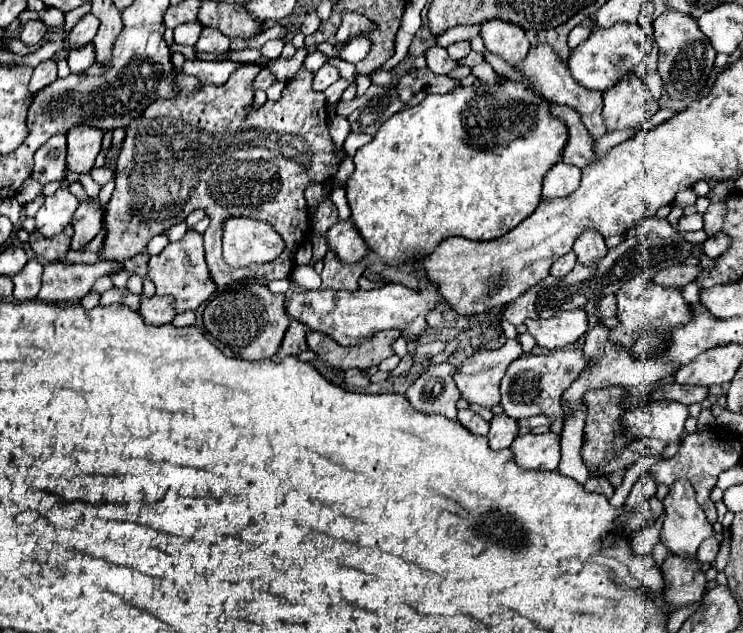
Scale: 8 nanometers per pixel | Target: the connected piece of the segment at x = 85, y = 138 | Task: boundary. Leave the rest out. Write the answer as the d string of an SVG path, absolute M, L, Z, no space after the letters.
M73 128L67 134L67 166L69 172L87 174L101 150L103 132L95 128Z

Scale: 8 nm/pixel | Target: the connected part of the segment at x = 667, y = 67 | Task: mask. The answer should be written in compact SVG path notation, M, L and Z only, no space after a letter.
M667 10L655 20L655 42L659 46L657 70L663 78L663 86L665 86L667 94L673 100L699 98L701 90L705 88L705 84L709 80L713 60L715 60L715 50L713 50L711 42L707 40L707 36L703 36L703 32L699 30L697 22L683 12Z

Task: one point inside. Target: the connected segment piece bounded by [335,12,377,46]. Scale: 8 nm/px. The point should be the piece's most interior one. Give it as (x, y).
(352, 24)

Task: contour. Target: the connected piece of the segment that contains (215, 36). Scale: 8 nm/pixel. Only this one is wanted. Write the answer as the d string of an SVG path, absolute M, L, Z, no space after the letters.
M203 28L199 40L193 46L195 50L201 52L213 52L213 54L223 54L229 50L229 40L215 28Z

